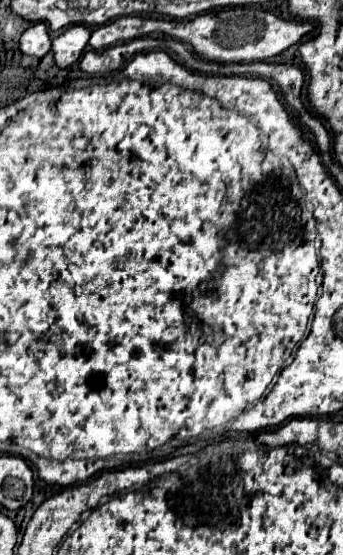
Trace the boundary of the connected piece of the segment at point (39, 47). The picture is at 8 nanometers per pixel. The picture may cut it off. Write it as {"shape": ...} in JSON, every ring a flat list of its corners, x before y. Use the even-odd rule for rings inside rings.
{"shape":[[32,24,20,38,20,50,28,56,42,58,50,52,50,38,44,24]]}

